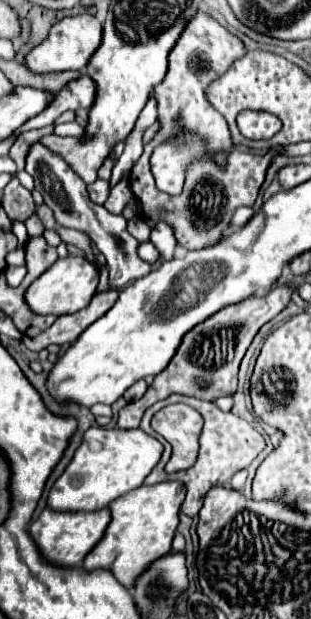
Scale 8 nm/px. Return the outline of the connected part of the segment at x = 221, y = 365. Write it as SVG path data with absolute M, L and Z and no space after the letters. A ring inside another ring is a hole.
M275 287L263 297L251 297L251 299L245 299L243 303L225 307L223 311L215 313L213 319L207 319L199 327L189 331L183 337L183 343L179 345L175 359L155 377L155 381L149 385L147 393L139 401L131 401L129 405L125 405L119 411L117 425L121 429L135 429L141 423L145 409L151 407L155 401L165 399L171 393L189 395L189 397L197 397L203 401L215 401L219 397L233 395L237 391L237 373L239 373L239 363L241 363L245 351L249 349L249 345L251 345L253 337L257 335L257 331L261 329L261 325L265 325L279 311L283 311L283 307L289 303L289 297L291 297L291 287ZM197 371L211 371L213 385L207 391L201 391L195 385L193 377L197 375Z

